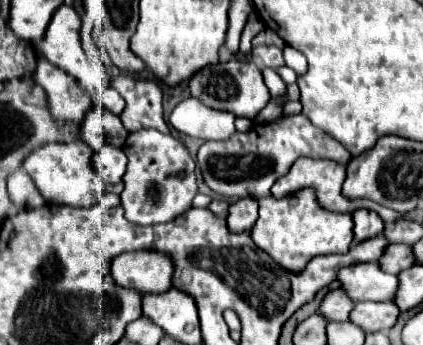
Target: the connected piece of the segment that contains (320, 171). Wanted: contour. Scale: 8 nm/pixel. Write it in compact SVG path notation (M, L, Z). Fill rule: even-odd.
M299 158L291 166L291 170L273 184L271 194L281 198L281 196L287 196L287 194L293 194L293 192L297 192L301 188L309 188L311 186L311 188L317 190L317 194L321 198L321 206L327 208L327 210L333 210L333 212L355 212L357 208L369 208L369 210L375 210L383 218L383 222L387 222L387 224L393 224L393 222L397 222L401 218L397 212L393 212L389 208L381 208L379 204L375 204L371 200L347 200L347 196L343 196L343 192L341 192L341 186L343 186L343 180L345 180L345 170L347 170L347 164L339 164L335 160Z

